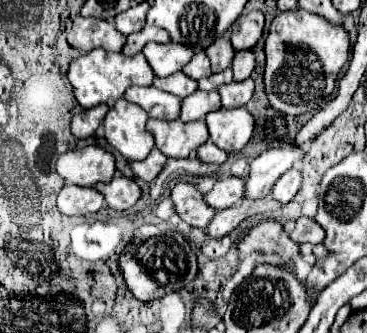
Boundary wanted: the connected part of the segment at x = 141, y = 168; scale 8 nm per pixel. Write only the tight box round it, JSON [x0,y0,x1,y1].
[129,148,167,182]

